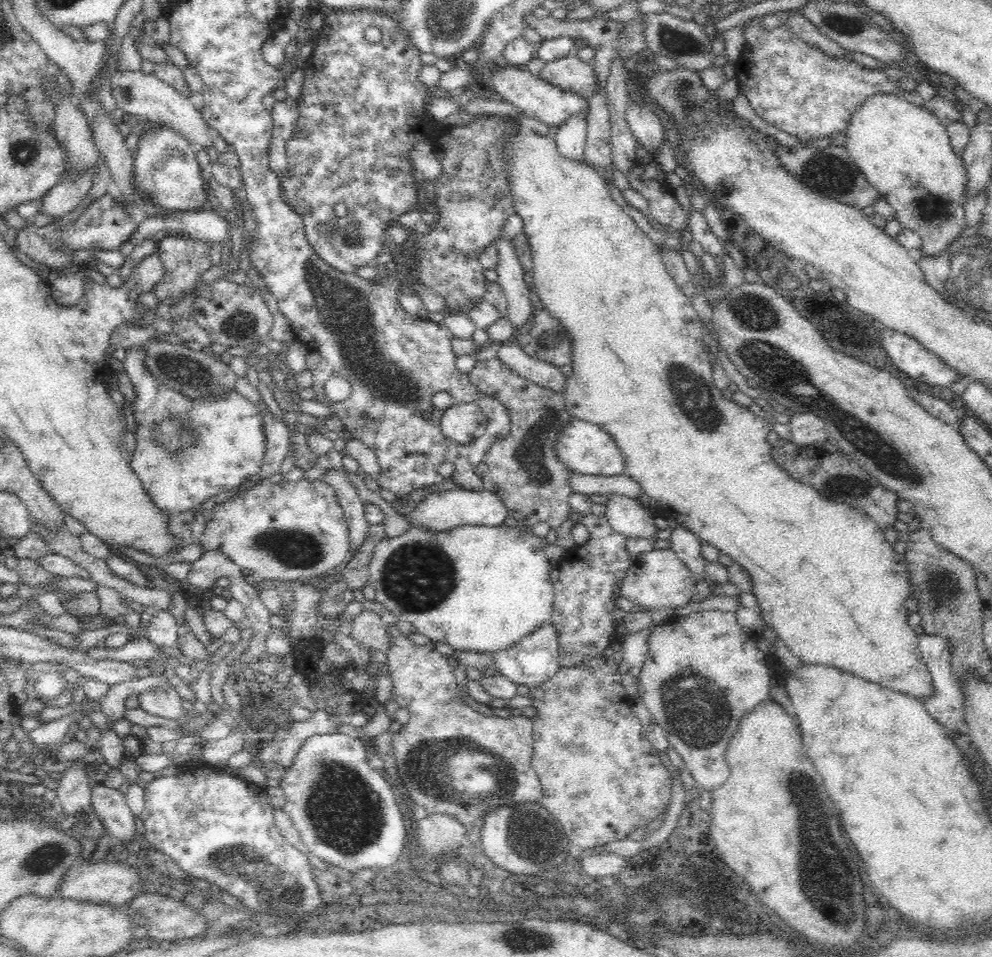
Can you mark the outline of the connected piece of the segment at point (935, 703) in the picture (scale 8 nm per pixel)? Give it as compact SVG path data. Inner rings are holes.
M938 635L919 636L918 642L919 653L922 660L930 673L932 685L934 685L934 694L926 698L923 702L927 712L934 716L937 721L948 730L957 730L959 725L965 724L963 710L963 687L961 683L952 674L950 666L950 639Z

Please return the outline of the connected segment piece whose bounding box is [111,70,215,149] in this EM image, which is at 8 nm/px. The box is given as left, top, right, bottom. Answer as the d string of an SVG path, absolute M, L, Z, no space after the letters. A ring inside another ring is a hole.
M142 70L136 72L116 71L111 79L111 92L117 108L126 114L134 114L134 116L141 116L142 120L166 125L183 135L191 145L198 144L207 149L213 144L215 132L204 121L201 111L194 107L188 97L179 94L174 88L153 76L152 73L144 74Z

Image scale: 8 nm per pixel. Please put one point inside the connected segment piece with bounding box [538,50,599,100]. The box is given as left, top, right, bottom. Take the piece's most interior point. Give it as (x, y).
(571, 74)

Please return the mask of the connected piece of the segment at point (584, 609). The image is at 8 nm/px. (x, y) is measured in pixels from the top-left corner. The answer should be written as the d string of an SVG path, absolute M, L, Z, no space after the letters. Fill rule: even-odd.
M582 516L581 523L590 532L590 540L569 550L558 561L558 581L553 584L555 601L549 622L558 632L559 665L568 668L602 655L616 640L613 611L613 586L616 572L627 571L633 560L628 554L626 537L614 530L606 517Z

